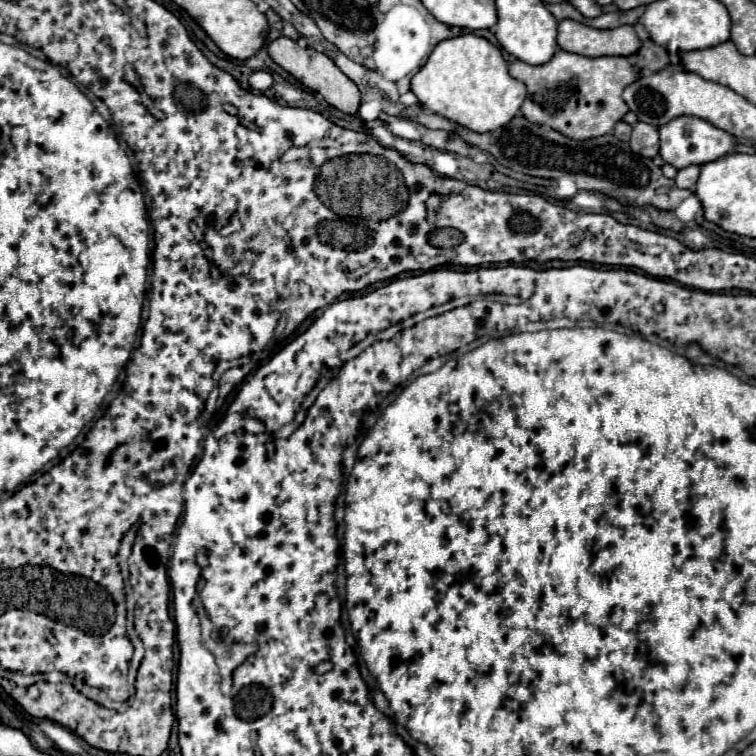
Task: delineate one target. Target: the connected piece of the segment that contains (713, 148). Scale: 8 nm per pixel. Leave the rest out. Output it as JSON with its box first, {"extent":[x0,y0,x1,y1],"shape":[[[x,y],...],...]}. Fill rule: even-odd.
{"extent":[659,116,735,170],"shape":[[[681,116],[681,118],[671,120],[669,124],[659,128],[659,136],[661,136],[661,158],[679,170],[687,168],[691,164],[713,162],[713,160],[733,152],[733,144],[735,144],[735,138],[731,134],[727,134],[725,130],[719,130],[713,124],[709,124],[707,120],[701,120],[695,116]]]}

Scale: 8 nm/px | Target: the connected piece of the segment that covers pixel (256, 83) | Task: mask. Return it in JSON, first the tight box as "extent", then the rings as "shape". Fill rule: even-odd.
{"extent":[249,70,273,92],"shape":[[[259,70],[259,72],[253,72],[253,74],[251,74],[249,84],[251,84],[251,88],[253,88],[253,90],[261,90],[261,92],[265,92],[267,88],[271,88],[271,86],[273,86],[273,78],[271,78],[271,74],[269,74],[269,72]]]}

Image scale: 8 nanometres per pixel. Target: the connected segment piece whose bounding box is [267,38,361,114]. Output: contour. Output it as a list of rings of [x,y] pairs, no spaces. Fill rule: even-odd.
[[[277,38],[273,40],[269,46],[269,56],[281,66],[285,68],[289,74],[293,74],[301,84],[305,84],[307,88],[311,88],[313,92],[319,92],[331,106],[335,106],[337,110],[345,112],[345,114],[355,114],[359,110],[361,104],[361,92],[355,86],[355,82],[351,82],[351,78],[347,78],[337,66],[335,62],[325,56],[323,52],[317,52],[313,48],[301,48],[295,40],[291,38]]]

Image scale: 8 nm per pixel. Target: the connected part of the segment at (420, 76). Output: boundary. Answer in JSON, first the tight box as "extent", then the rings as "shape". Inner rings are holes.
{"extent":[411,34,527,132],"shape":[[[475,34],[439,42],[425,66],[413,76],[411,92],[419,98],[425,112],[451,118],[475,132],[491,132],[505,126],[519,112],[527,94],[525,84],[509,76],[501,50]]]}

